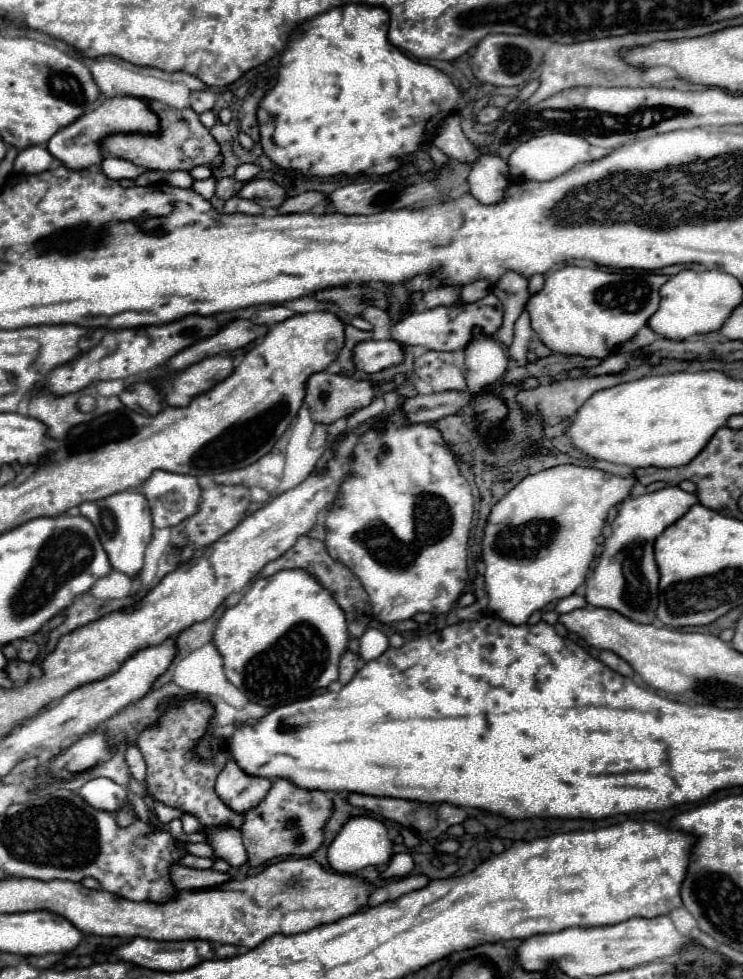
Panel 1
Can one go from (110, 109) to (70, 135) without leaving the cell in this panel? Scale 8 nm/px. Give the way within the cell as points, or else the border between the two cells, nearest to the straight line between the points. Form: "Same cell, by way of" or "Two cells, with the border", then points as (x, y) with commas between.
Same cell, by way of (89, 121)

